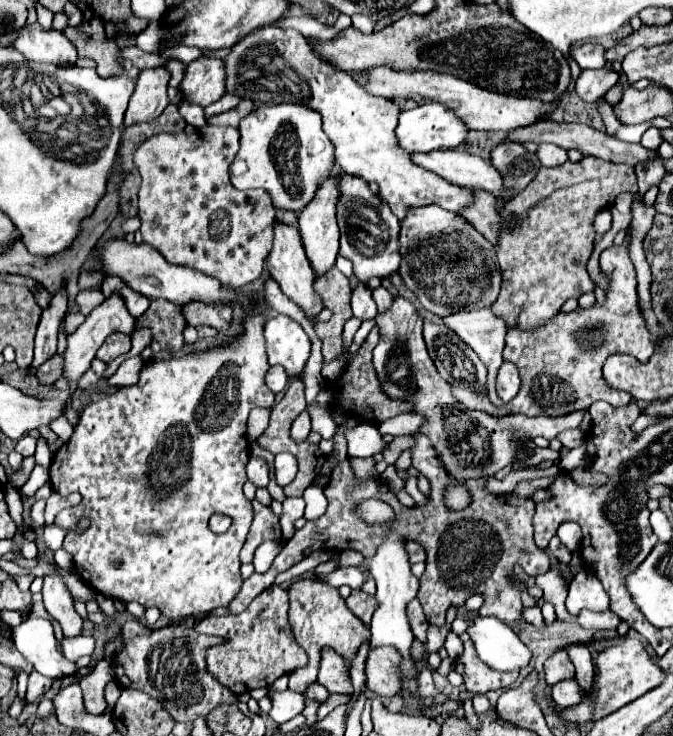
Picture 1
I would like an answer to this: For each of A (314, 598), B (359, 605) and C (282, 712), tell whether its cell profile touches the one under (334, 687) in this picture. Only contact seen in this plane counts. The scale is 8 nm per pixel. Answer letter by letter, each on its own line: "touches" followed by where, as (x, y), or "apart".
A: touches (320, 657)
B: apart
C: apart

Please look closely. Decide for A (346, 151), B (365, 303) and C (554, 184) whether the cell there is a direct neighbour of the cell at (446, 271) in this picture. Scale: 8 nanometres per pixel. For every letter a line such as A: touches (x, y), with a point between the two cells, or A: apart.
A: touches (427, 205)
B: apart
C: touches (500, 275)

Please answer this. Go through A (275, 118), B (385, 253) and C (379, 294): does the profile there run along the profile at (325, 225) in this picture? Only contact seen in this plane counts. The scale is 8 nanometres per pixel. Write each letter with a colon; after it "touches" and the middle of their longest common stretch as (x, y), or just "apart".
A: touches (316, 192)
B: touches (335, 213)
C: apart

